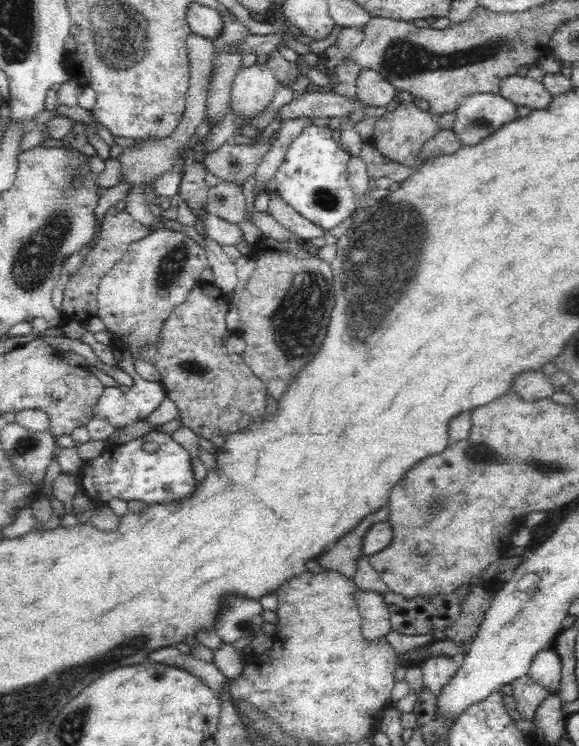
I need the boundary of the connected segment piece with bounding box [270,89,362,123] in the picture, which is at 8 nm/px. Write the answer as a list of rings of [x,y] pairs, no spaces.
[[[319,89],[316,92],[304,91],[295,94],[288,104],[282,104],[272,116],[270,122],[286,122],[298,118],[326,118],[346,116],[354,109],[362,107],[358,100],[350,102],[336,92]]]

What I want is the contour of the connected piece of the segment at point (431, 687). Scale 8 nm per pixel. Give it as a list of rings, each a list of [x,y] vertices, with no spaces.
[[[434,657],[419,663],[420,672],[425,682],[425,689],[438,702],[445,696],[454,674],[459,670],[459,661],[453,657]]]

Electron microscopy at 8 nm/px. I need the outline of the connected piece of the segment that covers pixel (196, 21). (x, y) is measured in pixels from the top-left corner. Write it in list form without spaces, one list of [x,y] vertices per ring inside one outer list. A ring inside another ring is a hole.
[[[195,1],[192,3],[187,14],[191,32],[214,43],[214,40],[220,38],[220,34],[224,32],[224,17],[208,6],[202,6]]]

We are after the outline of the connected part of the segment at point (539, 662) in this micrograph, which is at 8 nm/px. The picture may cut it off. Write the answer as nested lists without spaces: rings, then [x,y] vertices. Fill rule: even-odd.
[[[553,647],[539,650],[532,659],[528,678],[551,694],[560,689],[562,678],[561,660]]]

